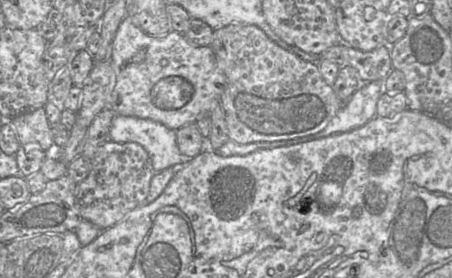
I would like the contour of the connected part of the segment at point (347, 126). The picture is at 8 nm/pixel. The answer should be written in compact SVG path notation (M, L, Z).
M375 80L372 82L364 83L347 101L344 102L342 108L331 119L326 128L320 131L319 133L310 135L308 138L304 139L282 140L274 142L253 142L253 143L258 143L258 145L260 145L259 149L271 149L271 148L291 146L299 143L305 143L320 138L328 137L330 135L352 131L354 129L362 127L372 118L377 116L377 103L382 93L384 93L384 80Z

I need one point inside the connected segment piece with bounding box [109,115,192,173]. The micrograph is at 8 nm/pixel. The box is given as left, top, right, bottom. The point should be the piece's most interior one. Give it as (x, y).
(159, 141)

